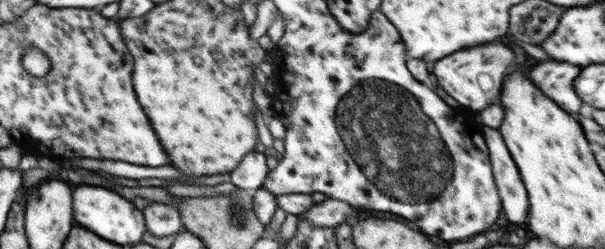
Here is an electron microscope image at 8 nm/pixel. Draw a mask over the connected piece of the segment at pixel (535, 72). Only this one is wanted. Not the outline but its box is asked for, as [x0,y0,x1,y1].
[529,62,581,112]

